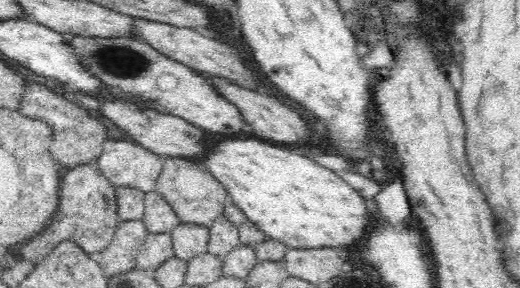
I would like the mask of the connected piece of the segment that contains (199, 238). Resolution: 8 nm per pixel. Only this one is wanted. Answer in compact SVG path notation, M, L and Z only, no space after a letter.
M182 223L169 232L172 237L175 257L188 260L208 252L209 228L197 224Z

